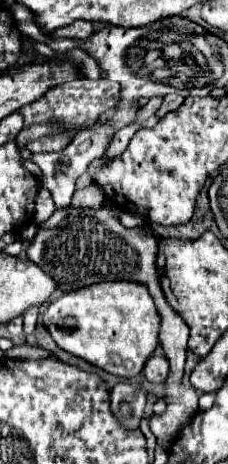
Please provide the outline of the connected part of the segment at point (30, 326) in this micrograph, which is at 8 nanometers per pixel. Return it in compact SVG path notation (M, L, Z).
M39 307L27 309L27 315L23 315L23 323L25 323L25 335L33 333L37 327L37 315L39 315Z

